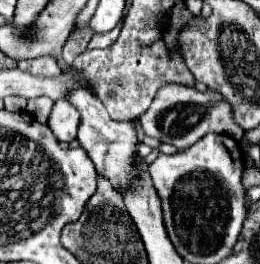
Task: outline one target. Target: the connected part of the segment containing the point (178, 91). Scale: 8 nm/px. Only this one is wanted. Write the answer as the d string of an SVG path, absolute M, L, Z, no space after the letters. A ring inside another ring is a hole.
M167 83L163 85L151 107L139 117L139 123L145 131L145 135L159 139L161 143L171 143L177 147L177 151L183 151L187 147L191 147L195 141L199 141L201 137L205 137L207 133L225 133L233 139L241 139L243 137L243 129L233 121L233 109L231 105L223 99L223 95L219 91L197 91L193 87L187 85L179 85L179 83Z

